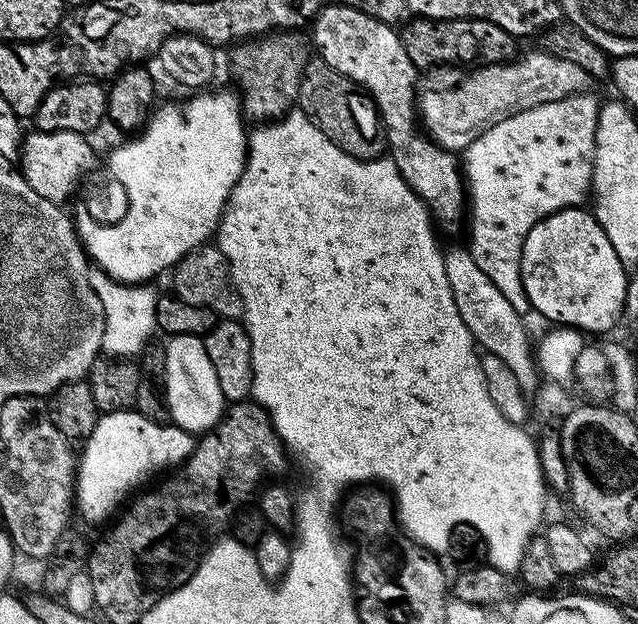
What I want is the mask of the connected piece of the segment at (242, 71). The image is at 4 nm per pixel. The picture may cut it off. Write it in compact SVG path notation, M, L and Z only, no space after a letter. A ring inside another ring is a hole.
M274 31L232 46L229 61L237 80L235 89L241 99L241 112L250 122L268 123L294 108L301 95L305 65L311 60L311 45L303 34L301 31Z

